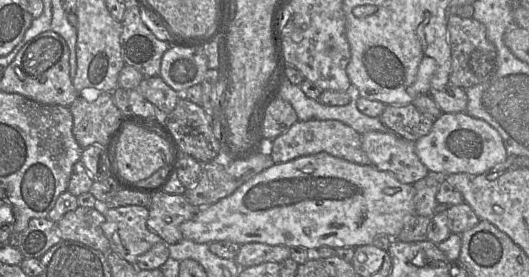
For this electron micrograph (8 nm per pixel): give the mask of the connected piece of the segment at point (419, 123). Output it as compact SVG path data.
M413 103L386 105L379 120L400 137L416 142L427 135L436 118L421 113Z

